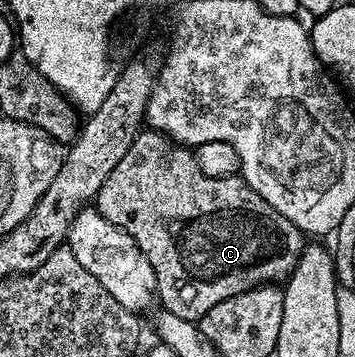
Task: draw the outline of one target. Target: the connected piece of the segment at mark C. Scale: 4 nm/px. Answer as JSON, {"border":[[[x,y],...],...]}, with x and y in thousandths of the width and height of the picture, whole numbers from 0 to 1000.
{"border":[[[420,359],[403,361],[349,448],[293,504],[270,583],[293,616],[352,644],[394,706],[406,706],[417,739],[428,739],[445,787],[442,843],[532,902],[566,896],[586,863],[620,852],[620,840],[814,779],[868,683],[865,658],[811,605],[777,594],[682,496],[575,493],[555,429],[538,412],[504,409],[465,375]]]}

